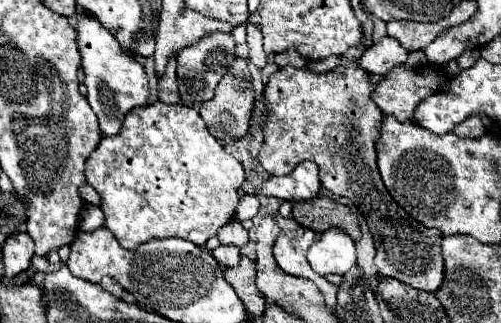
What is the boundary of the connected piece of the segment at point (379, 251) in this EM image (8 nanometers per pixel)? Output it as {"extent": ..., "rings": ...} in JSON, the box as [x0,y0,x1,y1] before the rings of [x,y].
{"extent":[256,45,444,293],"rings":[[[366,45],[346,53],[346,57],[342,57],[346,65],[330,73],[316,75],[308,69],[280,69],[270,75],[264,87],[268,111],[262,127],[264,143],[256,159],[270,175],[286,175],[306,159],[314,161],[320,169],[322,185],[336,195],[348,197],[362,211],[374,237],[378,273],[434,293],[444,275],[440,251],[442,233],[412,219],[390,197],[382,183],[376,165],[382,111],[370,99],[374,85],[368,81],[368,71],[350,65],[350,57],[358,57],[362,49],[366,49]]]}

